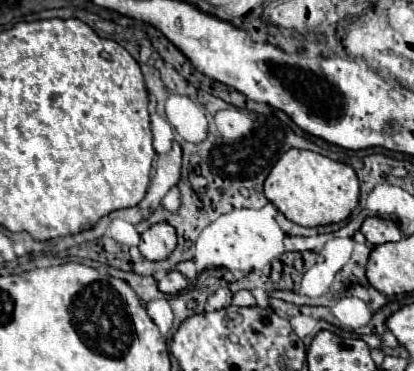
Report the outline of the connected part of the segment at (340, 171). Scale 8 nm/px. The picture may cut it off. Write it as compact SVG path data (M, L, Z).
M292 148L284 152L274 170L270 170L264 182L264 194L290 222L314 228L346 220L358 206L360 186L358 176L350 166L334 162L310 150Z

